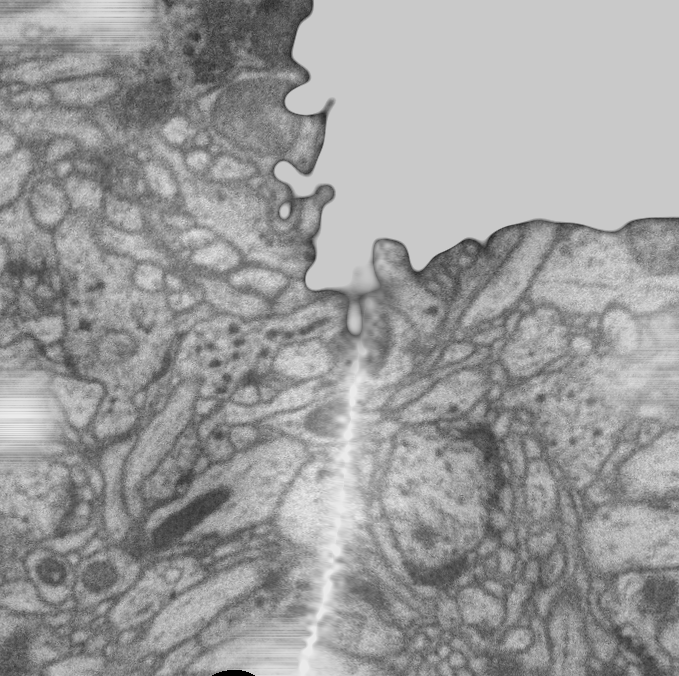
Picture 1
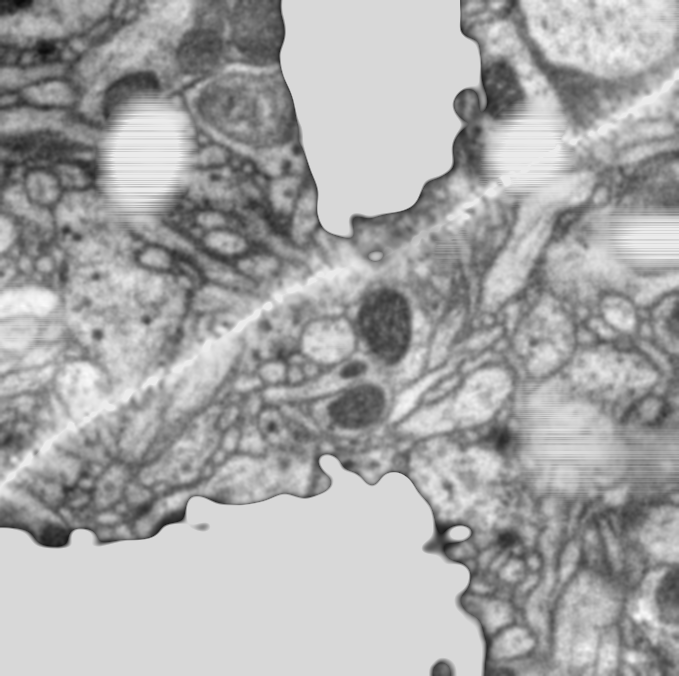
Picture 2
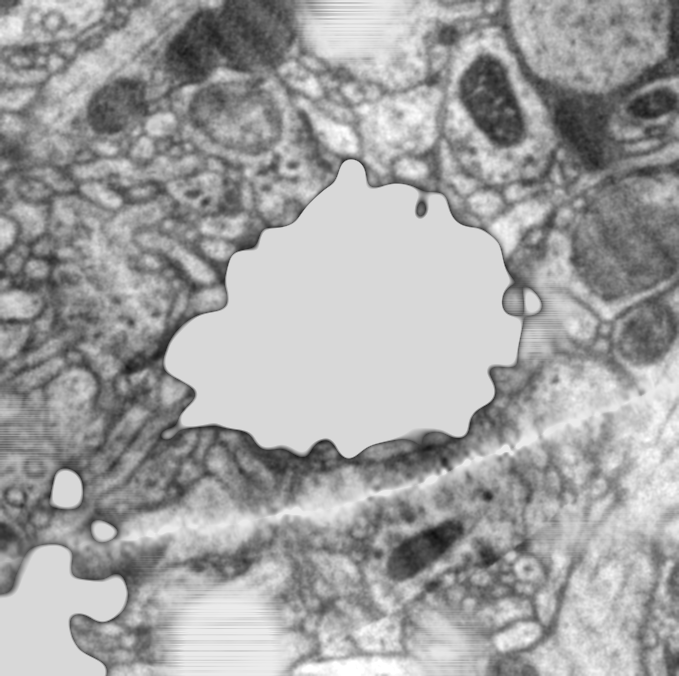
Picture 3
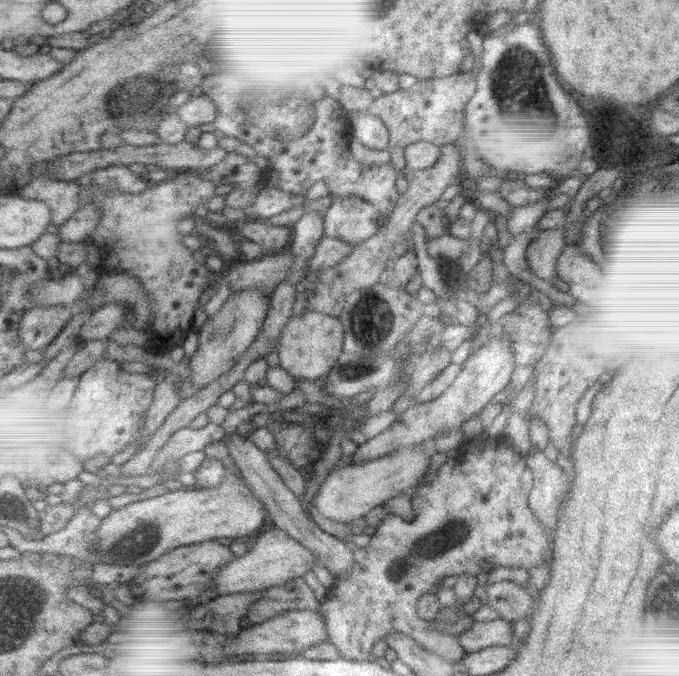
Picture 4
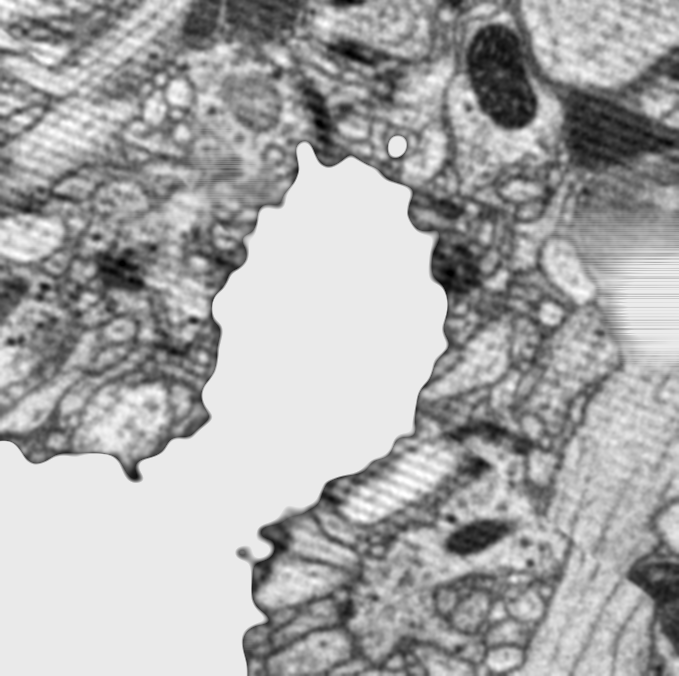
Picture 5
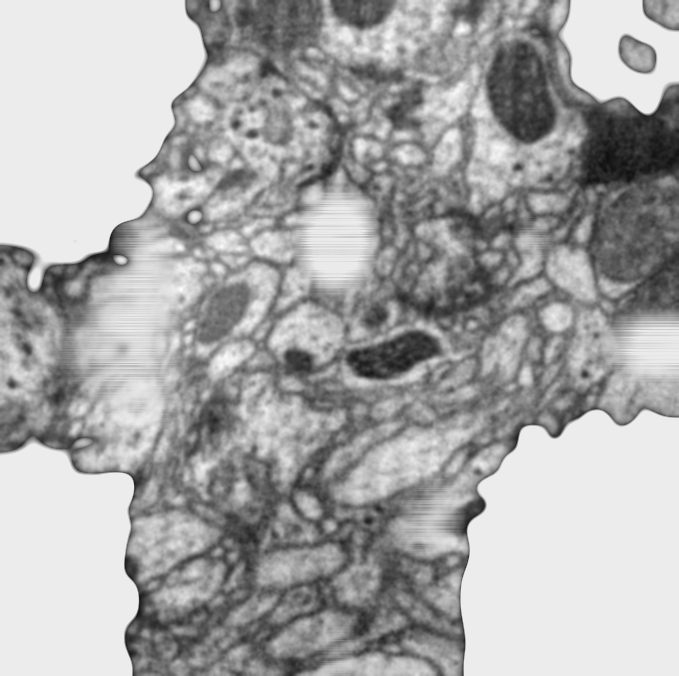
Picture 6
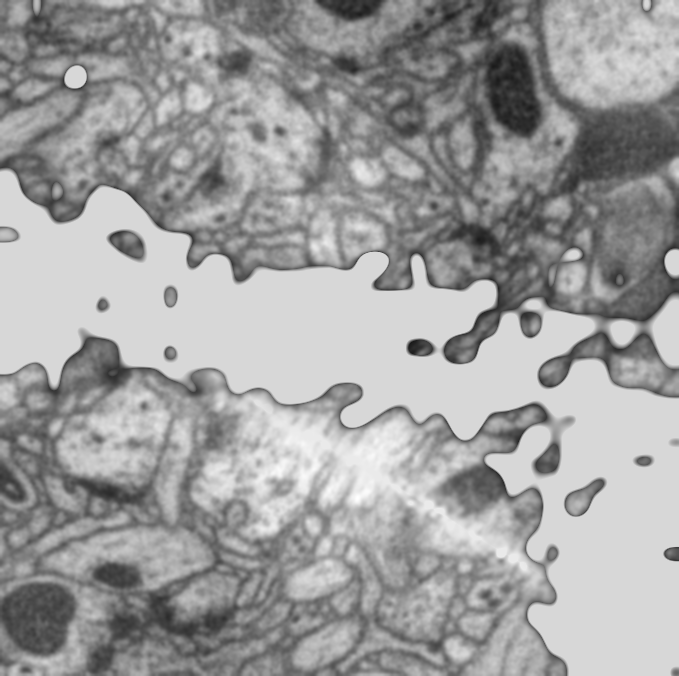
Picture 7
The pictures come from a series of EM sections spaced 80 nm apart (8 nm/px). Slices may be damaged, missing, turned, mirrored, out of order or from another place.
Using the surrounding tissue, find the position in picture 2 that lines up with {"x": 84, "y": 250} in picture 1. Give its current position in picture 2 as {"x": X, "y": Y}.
{"x": 84, "y": 228}

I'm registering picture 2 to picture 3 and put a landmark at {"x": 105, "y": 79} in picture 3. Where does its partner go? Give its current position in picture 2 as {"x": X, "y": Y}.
{"x": 117, "y": 74}

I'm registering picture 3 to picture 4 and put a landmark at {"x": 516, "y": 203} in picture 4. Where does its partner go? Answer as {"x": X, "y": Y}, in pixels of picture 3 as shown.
{"x": 494, "y": 219}

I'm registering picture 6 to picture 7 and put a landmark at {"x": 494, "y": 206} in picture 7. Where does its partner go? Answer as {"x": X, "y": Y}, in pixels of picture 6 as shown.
{"x": 485, "y": 192}

